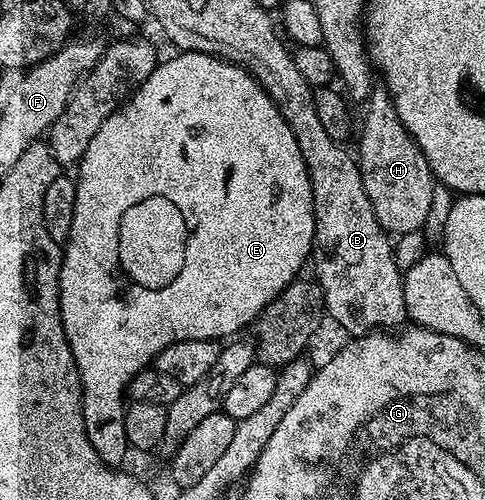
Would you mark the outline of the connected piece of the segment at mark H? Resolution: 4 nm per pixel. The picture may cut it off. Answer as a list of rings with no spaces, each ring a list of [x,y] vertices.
[[[374,88],[365,107],[365,126],[362,129],[360,126],[359,129],[359,164],[367,199],[371,199],[371,207],[386,233],[400,235],[421,229],[431,208],[432,191],[435,186],[431,167],[415,139],[403,125],[403,119],[397,114],[388,89]]]

